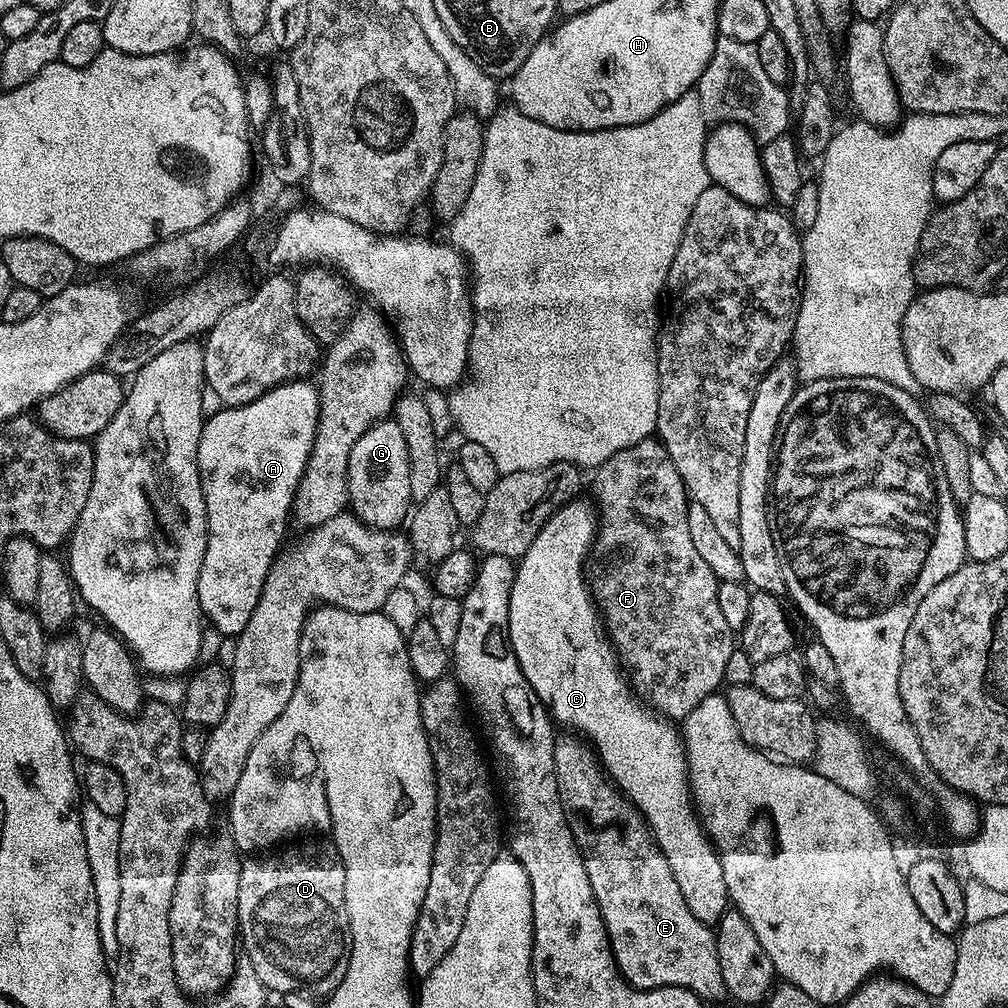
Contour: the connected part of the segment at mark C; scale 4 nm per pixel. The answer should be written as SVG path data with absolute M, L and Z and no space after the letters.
M584 498L569 500L552 513L542 530L538 530L534 542L530 542L530 550L519 557L510 590L508 645L518 658L526 682L530 682L532 695L550 710L551 719L559 727L561 724L568 728L564 730L571 730L590 741L608 779L644 816L652 837L660 844L662 854L666 854L666 862L670 862L670 870L674 870L674 878L682 889L682 898L686 898L694 916L704 924L715 926L730 908L726 874L722 874L720 855L700 823L692 798L688 755L681 729L636 696L627 677L618 672L621 661L616 659L615 649L608 643L599 609L589 592L585 562L594 543L597 518L595 509L588 506Z

